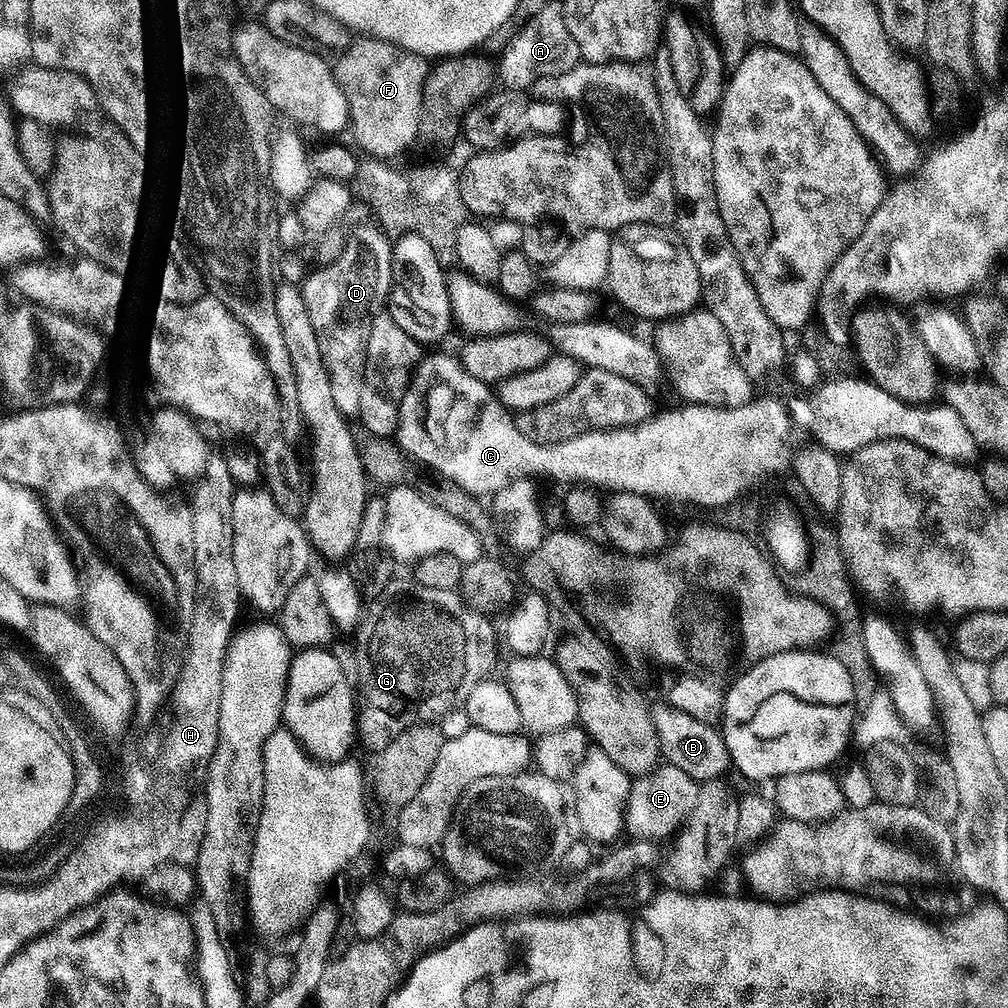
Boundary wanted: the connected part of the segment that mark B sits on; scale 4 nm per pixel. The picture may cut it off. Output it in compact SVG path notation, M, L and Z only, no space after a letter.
M667 702L653 703L650 711L652 725L660 739L660 750L667 763L678 766L678 770L686 770L686 774L690 774L690 778L697 782L719 781L720 775L729 771L730 761L723 735L717 729L715 732L708 720L686 714Z

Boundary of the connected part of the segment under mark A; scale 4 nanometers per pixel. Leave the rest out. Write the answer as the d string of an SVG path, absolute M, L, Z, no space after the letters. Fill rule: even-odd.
M545 3L533 16L523 21L517 32L511 33L508 44L498 56L498 80L508 88L531 89L532 85L543 76L557 76L570 70L575 64L581 63L578 42L570 34L566 26L561 5ZM500 60L500 64L499 64Z

